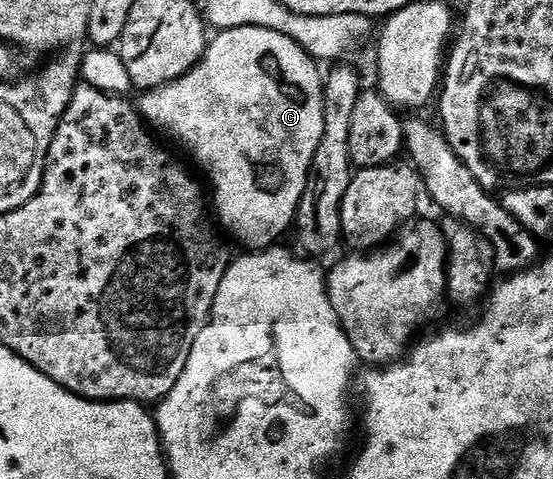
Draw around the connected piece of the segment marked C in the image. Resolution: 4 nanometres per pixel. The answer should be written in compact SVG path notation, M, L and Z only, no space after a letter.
M232 28L219 30L214 36L204 57L187 75L145 92L136 106L155 132L163 131L176 142L186 143L202 162L214 186L212 207L217 222L222 222L246 246L243 248L265 249L281 240L278 238L282 230L289 223L291 226L298 214L310 166L316 149L320 149L320 137L324 137L324 75L318 72L319 64L295 40L272 29Z

